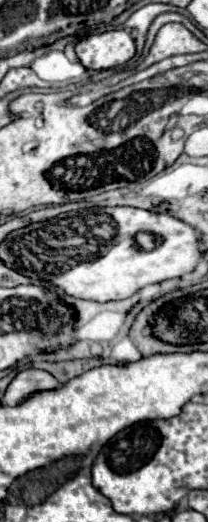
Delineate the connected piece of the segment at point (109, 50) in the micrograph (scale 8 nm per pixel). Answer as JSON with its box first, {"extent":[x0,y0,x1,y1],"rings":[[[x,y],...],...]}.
{"extent":[76,29,136,69],"rings":[[[116,29],[78,41],[76,55],[86,69],[114,69],[136,55],[136,45],[128,31]]]}

